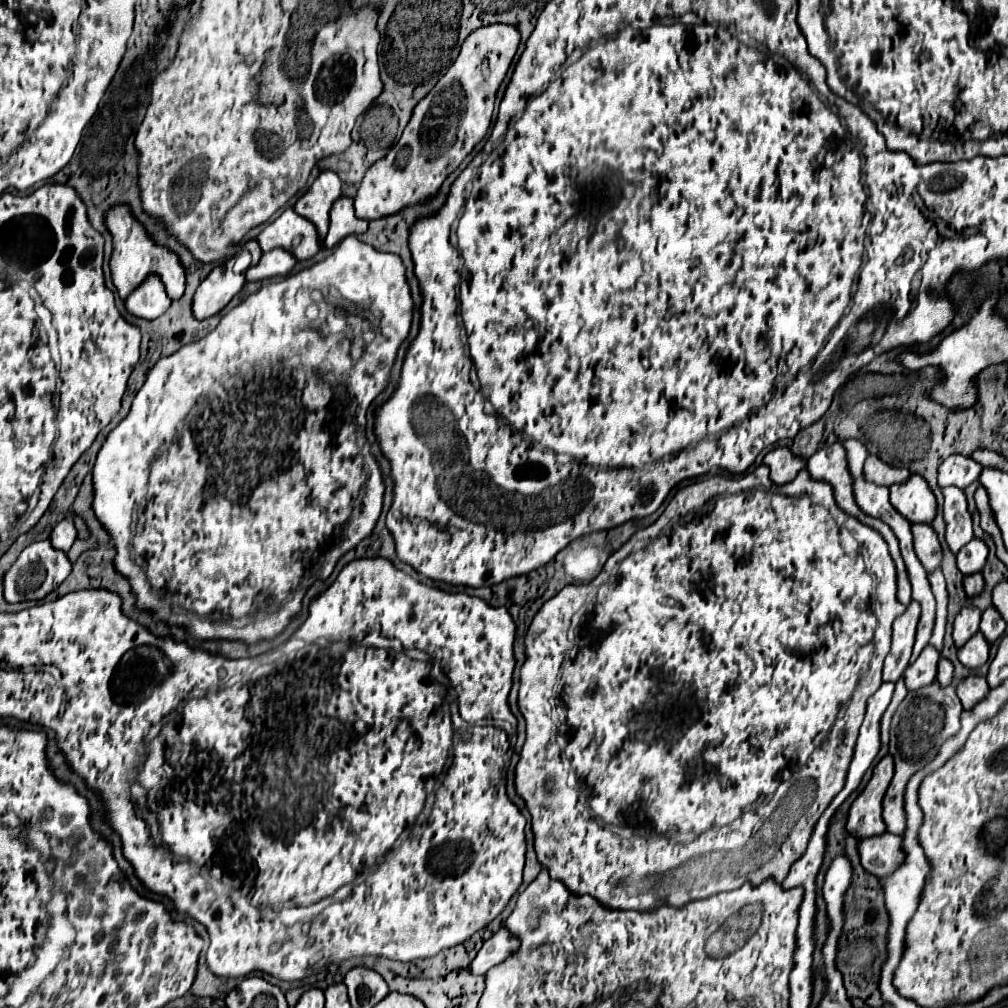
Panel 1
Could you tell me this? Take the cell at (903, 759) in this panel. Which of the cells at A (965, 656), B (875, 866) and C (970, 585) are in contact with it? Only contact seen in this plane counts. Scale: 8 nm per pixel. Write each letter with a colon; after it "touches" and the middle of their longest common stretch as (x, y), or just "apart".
A: apart
B: touches (893, 833)
C: apart

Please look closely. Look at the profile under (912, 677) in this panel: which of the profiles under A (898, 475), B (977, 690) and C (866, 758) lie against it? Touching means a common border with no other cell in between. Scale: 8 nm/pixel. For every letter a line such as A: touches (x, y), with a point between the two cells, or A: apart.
A: apart
B: apart
C: apart

